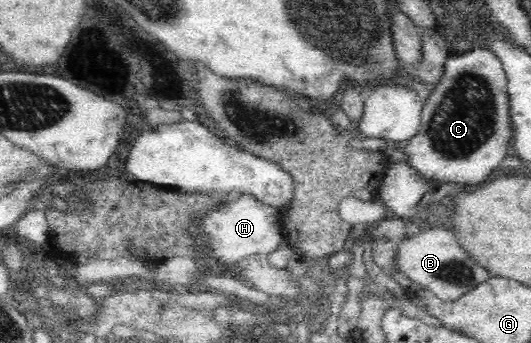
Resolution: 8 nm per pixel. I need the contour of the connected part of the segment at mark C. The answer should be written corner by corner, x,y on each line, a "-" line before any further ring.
477,46
459,54
451,52
443,76
437,84
430,86
430,96
424,104
421,118
419,132
401,146
407,155
406,161
419,176
433,180
437,185
451,184
455,190
475,188
489,180
489,174
501,167
501,160
511,151
513,136
508,80
500,58
491,49

